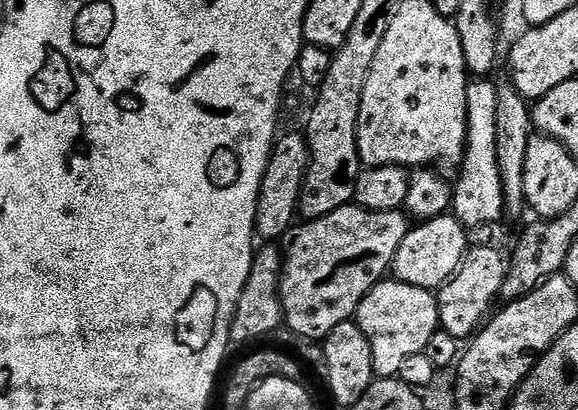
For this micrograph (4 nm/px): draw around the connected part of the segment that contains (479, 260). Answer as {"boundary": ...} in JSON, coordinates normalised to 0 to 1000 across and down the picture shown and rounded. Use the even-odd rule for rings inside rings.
{"boundary":[[[810,600],[808,624],[787,659],[787,673],[758,702],[753,732],[761,800],[785,827],[813,829],[851,766],[858,746],[856,729],[865,727],[865,705],[877,673],[879,649],[874,622],[869,622],[860,605]]]}

